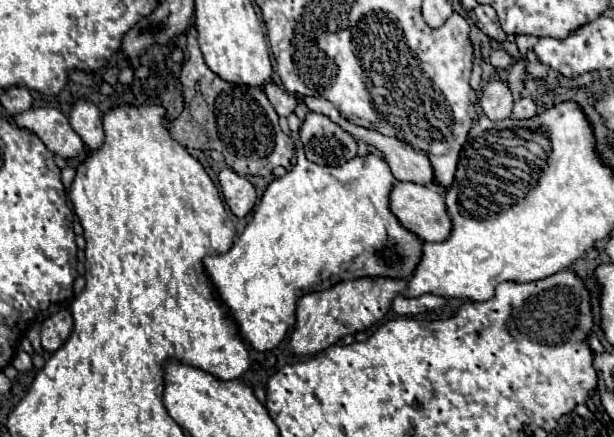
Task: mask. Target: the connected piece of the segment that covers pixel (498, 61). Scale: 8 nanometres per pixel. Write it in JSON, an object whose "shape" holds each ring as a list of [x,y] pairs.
{"shape":[[[493,50],[489,60],[491,60],[491,64],[493,64],[495,68],[511,68],[511,64],[513,64],[511,56],[509,56],[509,54],[505,54],[503,50]]]}

